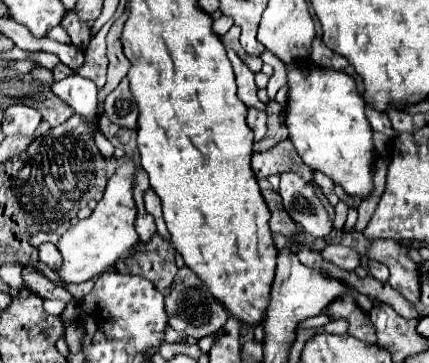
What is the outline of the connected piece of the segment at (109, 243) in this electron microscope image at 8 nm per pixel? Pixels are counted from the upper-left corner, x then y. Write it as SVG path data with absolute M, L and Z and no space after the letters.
M127 157L127 161L107 181L103 199L97 203L91 217L67 229L67 233L59 239L57 247L63 255L59 277L65 283L81 283L87 279L95 279L107 269L115 267L119 259L131 257L135 253L135 247L139 243L139 237L135 231L135 201L133 201L133 181L137 171L139 167L135 165L133 157Z

